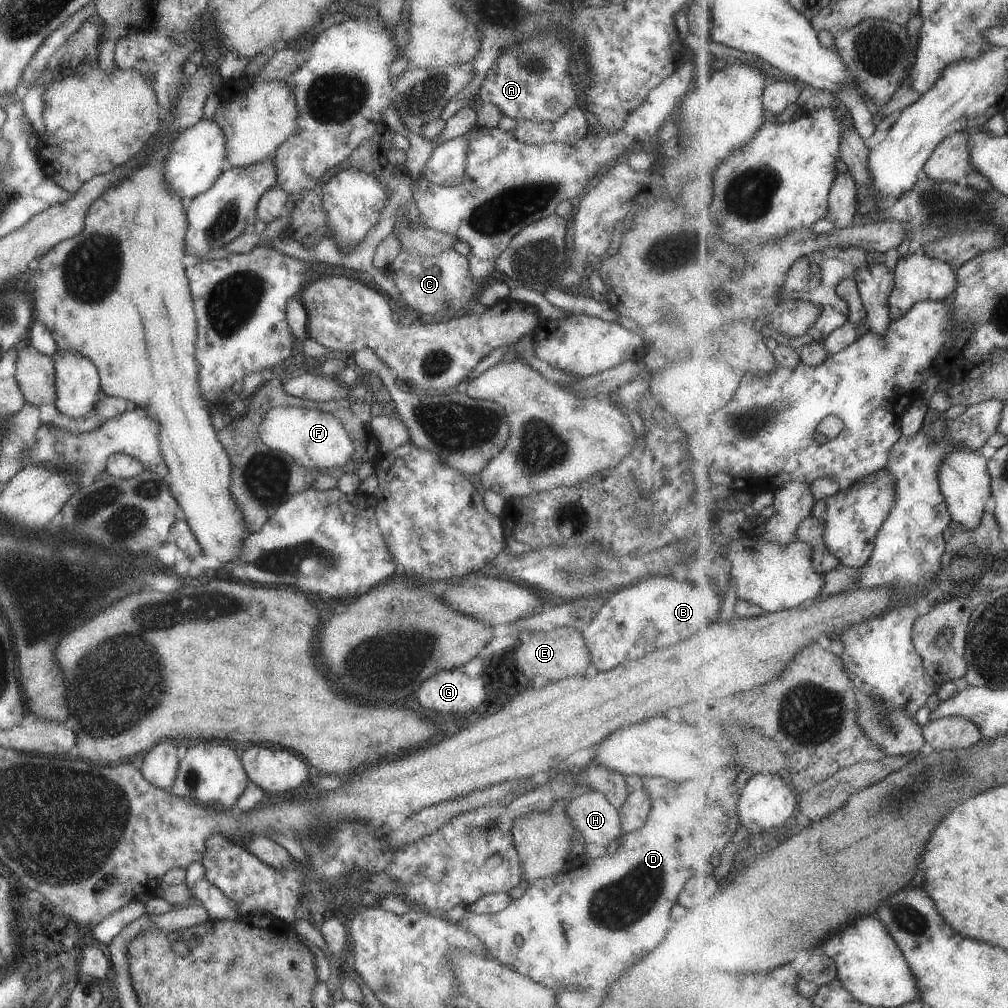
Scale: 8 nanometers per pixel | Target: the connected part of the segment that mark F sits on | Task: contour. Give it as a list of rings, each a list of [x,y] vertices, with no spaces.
[[[271,407],[258,424],[259,440],[270,449],[285,453],[293,462],[319,472],[345,464],[353,454],[351,441],[331,413],[303,407]]]

